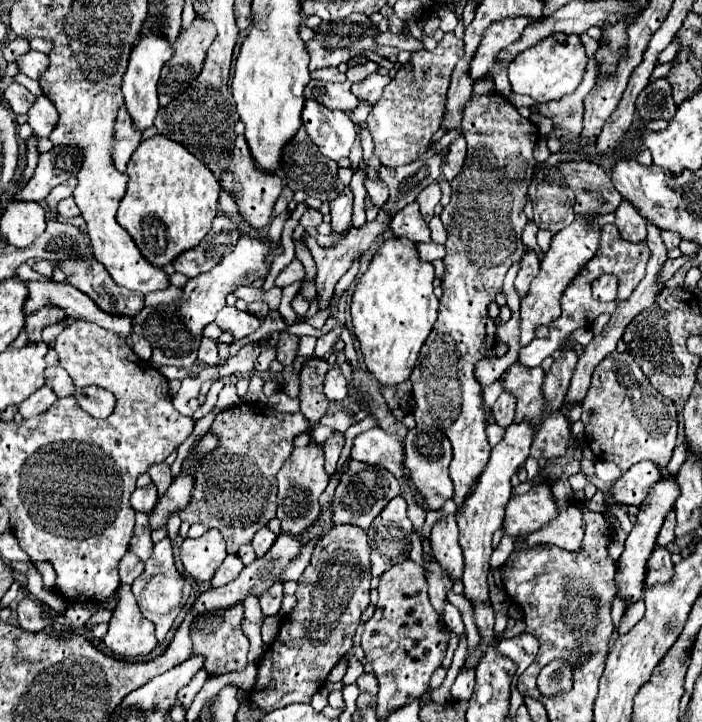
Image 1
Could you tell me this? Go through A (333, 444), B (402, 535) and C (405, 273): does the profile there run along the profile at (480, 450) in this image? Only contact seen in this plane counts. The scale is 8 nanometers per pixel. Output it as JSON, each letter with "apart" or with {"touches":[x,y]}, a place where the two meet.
{"A":"apart","B":"apart","C":{"touches":[426,339]}}

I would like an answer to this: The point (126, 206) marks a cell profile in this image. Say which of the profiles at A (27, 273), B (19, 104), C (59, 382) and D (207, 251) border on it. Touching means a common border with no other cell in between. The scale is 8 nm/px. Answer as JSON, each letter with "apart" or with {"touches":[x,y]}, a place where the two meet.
{"A":"apart","B":"apart","C":"apart","D":{"touches":[198,243]}}

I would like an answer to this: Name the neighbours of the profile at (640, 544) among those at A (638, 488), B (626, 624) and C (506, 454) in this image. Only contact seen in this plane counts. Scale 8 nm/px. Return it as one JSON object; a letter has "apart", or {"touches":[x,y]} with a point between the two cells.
{"A":{"touches":[649,490]},"B":{"touches":[634,602]},"C":"apart"}

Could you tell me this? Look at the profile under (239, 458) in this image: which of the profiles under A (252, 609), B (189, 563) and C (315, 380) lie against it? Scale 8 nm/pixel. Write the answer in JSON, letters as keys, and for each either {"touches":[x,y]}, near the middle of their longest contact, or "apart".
{"A":"apart","B":{"touches":[222,536]},"C":{"touches":[305,418]}}

